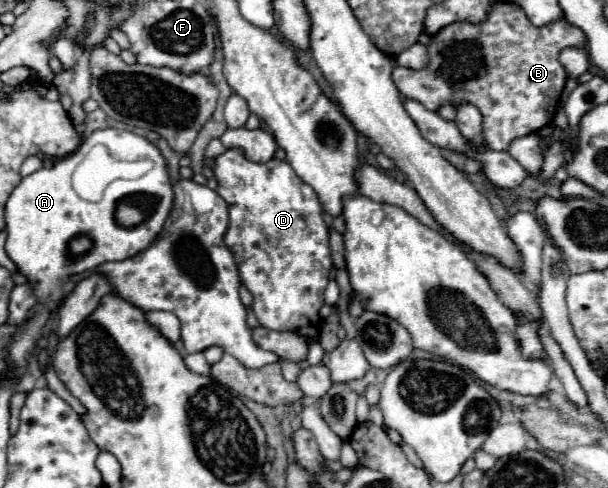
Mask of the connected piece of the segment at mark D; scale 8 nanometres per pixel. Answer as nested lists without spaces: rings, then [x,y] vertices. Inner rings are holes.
[[[228,149],[216,157],[214,173],[218,181],[216,191],[228,203],[232,217],[224,241],[234,251],[242,281],[254,297],[252,309],[260,325],[274,331],[298,333],[310,343],[318,341],[322,327],[318,311],[324,305],[324,289],[332,271],[332,255],[328,245],[328,227],[322,219],[316,191],[294,173],[288,161],[270,159],[266,163],[252,163],[240,149]]]

